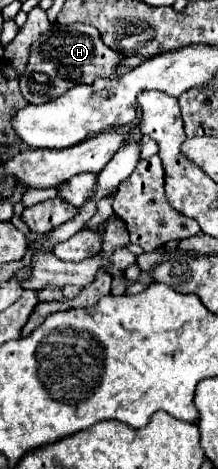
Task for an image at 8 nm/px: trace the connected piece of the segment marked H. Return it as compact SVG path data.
M89 24L51 26L49 34L45 34L45 38L39 38L33 44L25 76L19 82L21 94L31 104L55 100L77 84L91 84L97 78L119 78L117 68L121 66L121 60L123 54L105 46L97 28Z

